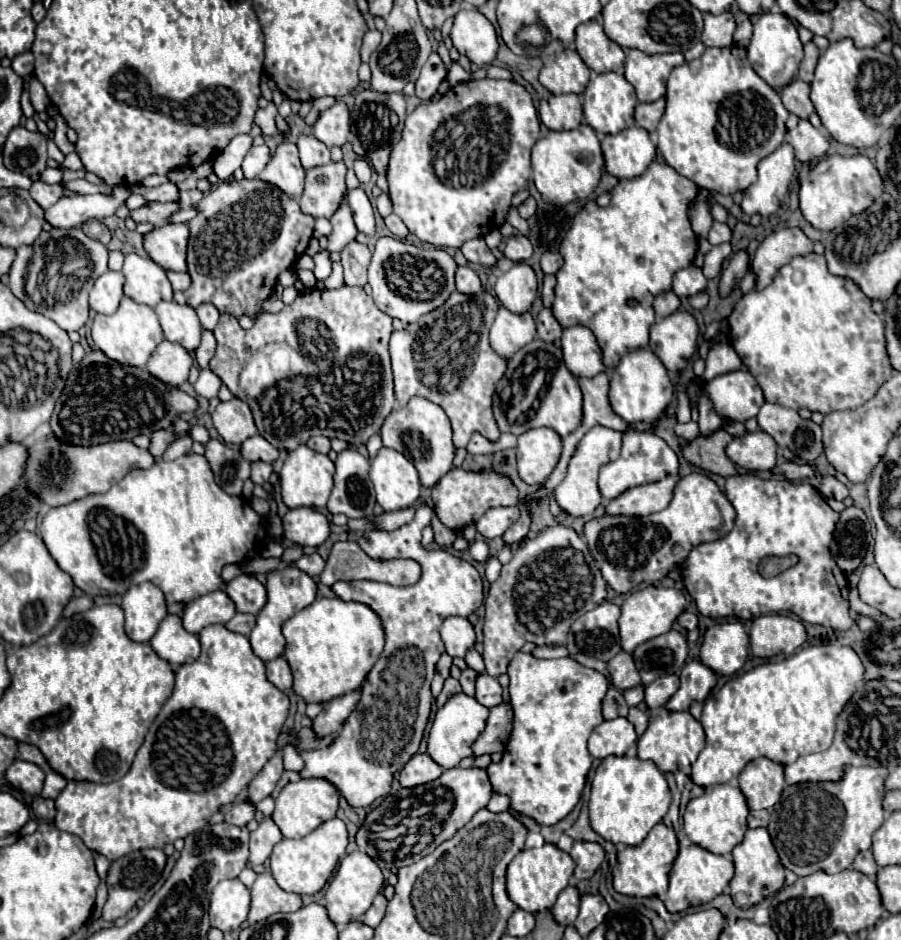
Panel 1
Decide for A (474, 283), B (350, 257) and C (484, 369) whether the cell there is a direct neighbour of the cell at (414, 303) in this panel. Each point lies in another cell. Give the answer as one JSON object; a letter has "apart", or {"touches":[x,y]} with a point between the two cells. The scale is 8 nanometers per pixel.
{"A":{"touches":[454,278]},"B":{"touches":[368,267]},"C":{"touches":[432,310]}}

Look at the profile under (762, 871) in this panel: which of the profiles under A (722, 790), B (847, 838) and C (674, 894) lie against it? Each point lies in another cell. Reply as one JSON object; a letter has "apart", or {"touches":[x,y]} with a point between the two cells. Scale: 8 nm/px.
{"A":{"touches":[738,843]},"B":{"touches":[774,848]},"C":{"touches":[733,873]}}

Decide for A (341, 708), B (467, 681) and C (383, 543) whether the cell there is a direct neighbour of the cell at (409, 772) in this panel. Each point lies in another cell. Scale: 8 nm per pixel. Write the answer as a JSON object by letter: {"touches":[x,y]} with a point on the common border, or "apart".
{"A":"apart","B":"apart","C":{"touches":[407,761]}}

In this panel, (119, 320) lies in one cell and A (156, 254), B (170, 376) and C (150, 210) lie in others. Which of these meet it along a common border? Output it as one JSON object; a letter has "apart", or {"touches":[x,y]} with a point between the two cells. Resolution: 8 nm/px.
{"A":"apart","B":{"touches":[154,351]},"C":"apart"}

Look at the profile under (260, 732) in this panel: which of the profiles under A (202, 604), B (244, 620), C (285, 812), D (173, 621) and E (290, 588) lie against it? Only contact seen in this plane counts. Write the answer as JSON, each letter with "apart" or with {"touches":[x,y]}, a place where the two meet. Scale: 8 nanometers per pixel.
{"A":{"touches":[211,625]},"B":{"touches":[235,631]},"C":"apart","D":{"touches":[197,657]},"E":{"touches":[254,652]}}

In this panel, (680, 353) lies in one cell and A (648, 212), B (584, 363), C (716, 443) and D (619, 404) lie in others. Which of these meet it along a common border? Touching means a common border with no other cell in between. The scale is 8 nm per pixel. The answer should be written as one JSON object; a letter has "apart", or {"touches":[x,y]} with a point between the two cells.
{"A":{"touches":[649,332]},"B":"apart","C":"apart","D":{"touches":[659,358]}}

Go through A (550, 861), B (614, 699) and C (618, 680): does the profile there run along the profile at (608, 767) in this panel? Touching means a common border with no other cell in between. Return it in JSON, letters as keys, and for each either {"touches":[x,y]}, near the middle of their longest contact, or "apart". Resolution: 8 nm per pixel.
{"A":"apart","B":"apart","C":"apart"}

